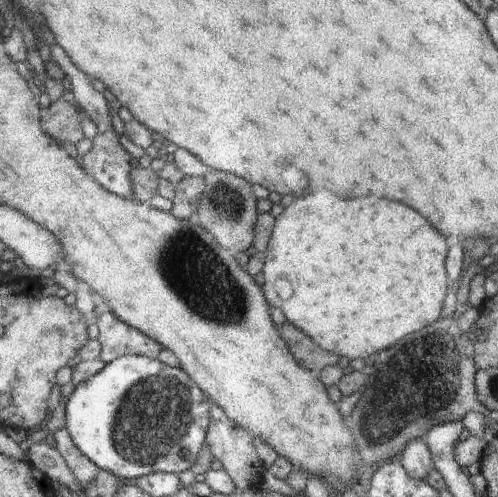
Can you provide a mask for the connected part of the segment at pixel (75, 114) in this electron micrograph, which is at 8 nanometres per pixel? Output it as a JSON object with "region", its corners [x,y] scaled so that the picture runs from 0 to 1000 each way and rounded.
{"region":[[[120,199],[92,223],[88,262],[108,274],[120,290],[147,288],[149,292],[173,280],[163,254],[163,225],[137,201]]]}

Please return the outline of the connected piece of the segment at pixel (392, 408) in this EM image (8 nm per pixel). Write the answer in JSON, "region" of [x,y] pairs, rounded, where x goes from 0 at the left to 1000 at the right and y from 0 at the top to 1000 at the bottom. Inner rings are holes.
{"region":[[[908,636],[896,644],[880,644],[873,652],[863,652],[873,658],[867,664],[851,660],[851,676],[847,668],[833,666],[827,676],[803,684],[795,700],[779,700],[745,722],[741,736],[747,736],[747,753],[741,744],[735,771],[727,777],[727,801],[699,839],[701,865],[709,875],[711,897],[719,899],[719,920],[727,924],[727,936],[787,926],[787,920],[803,918],[821,889],[845,883],[867,859],[886,851],[928,847],[944,829],[968,825],[960,783],[954,779],[954,755],[960,746],[948,724],[952,696],[920,654],[922,644],[914,648]]]}

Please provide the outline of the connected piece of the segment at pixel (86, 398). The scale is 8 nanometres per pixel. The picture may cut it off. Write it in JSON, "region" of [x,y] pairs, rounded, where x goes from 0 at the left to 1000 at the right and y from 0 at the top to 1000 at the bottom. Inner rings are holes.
{"region":[[[255,714],[215,732],[213,740],[193,757],[165,769],[141,797],[135,809],[135,861],[161,901],[169,920],[181,922],[203,946],[221,950],[245,968],[279,966],[283,960],[307,952],[353,952],[361,954],[384,944],[390,934],[402,930],[404,909],[416,893],[420,863],[424,861],[424,799],[386,763],[386,757],[365,738],[345,738],[319,722],[305,722],[283,714]]]}

